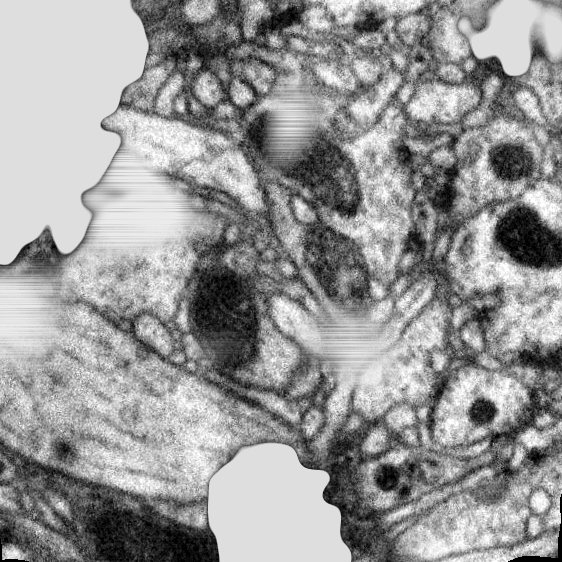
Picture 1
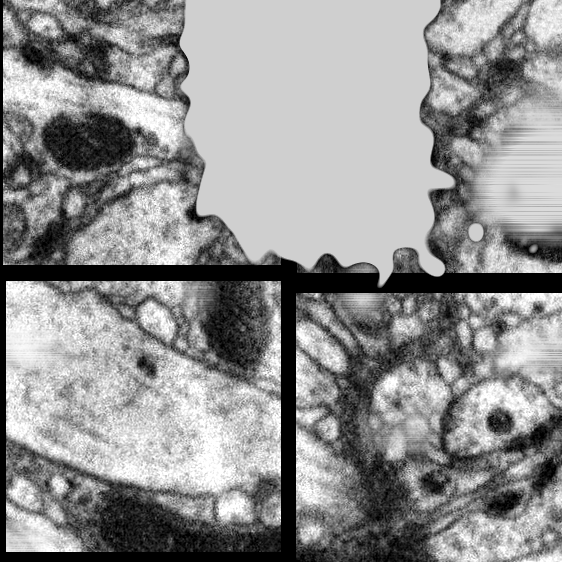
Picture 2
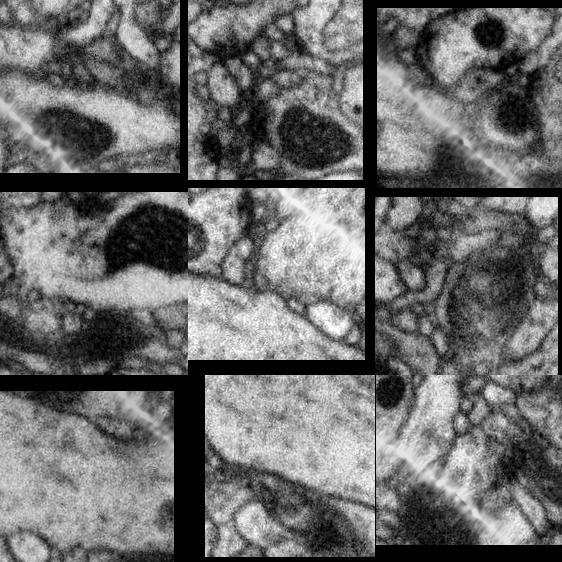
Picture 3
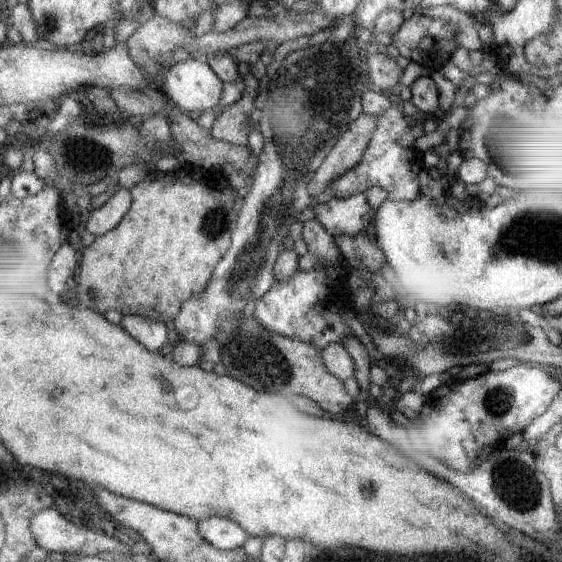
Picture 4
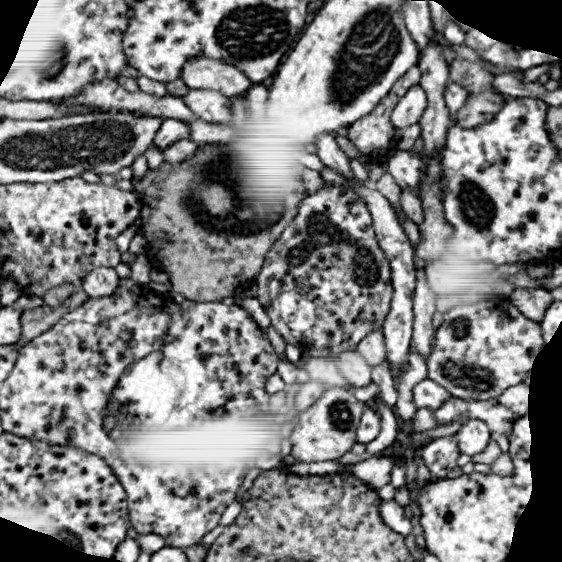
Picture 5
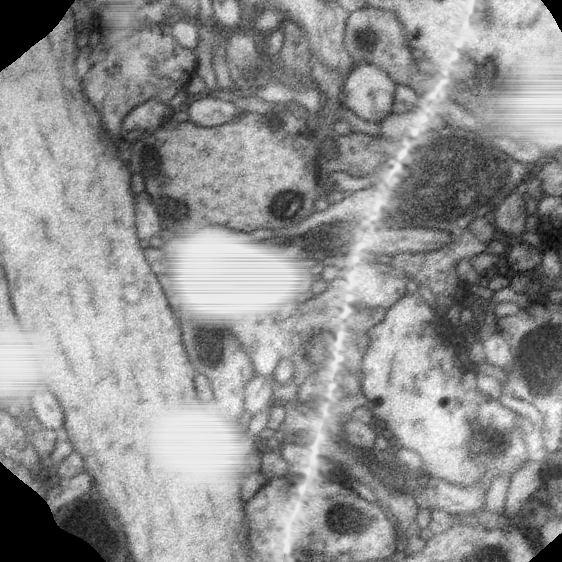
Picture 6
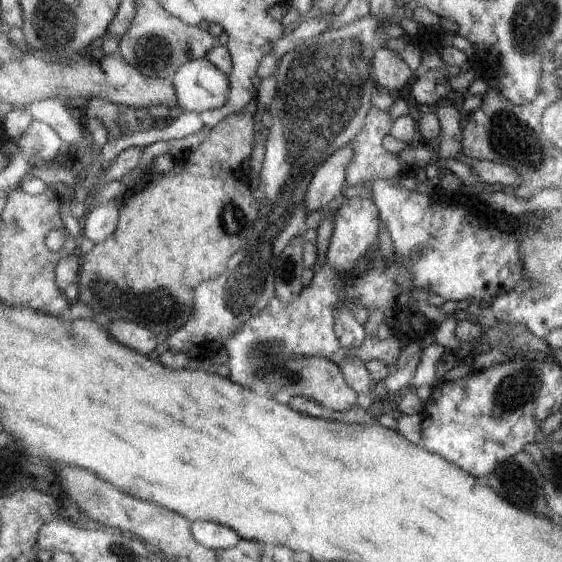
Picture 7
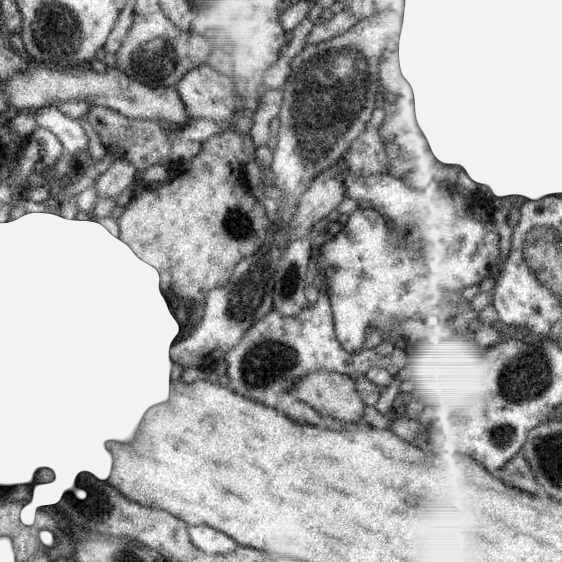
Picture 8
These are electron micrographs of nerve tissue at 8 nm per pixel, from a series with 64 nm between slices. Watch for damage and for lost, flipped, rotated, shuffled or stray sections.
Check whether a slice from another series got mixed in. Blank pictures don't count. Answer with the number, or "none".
5

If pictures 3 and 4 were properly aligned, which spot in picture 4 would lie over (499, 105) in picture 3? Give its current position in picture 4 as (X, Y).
(502, 476)

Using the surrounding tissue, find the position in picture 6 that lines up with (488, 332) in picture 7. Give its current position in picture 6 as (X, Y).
(382, 464)

